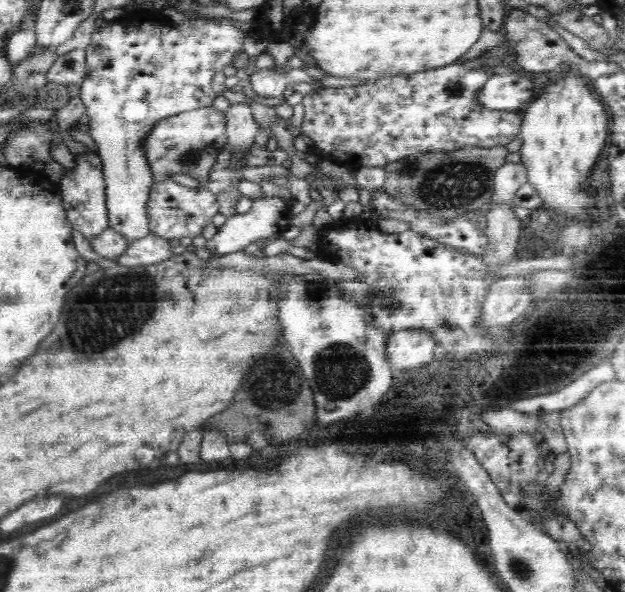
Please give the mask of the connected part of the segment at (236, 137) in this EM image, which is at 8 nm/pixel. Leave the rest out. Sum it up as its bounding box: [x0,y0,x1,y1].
[225,104,260,169]

